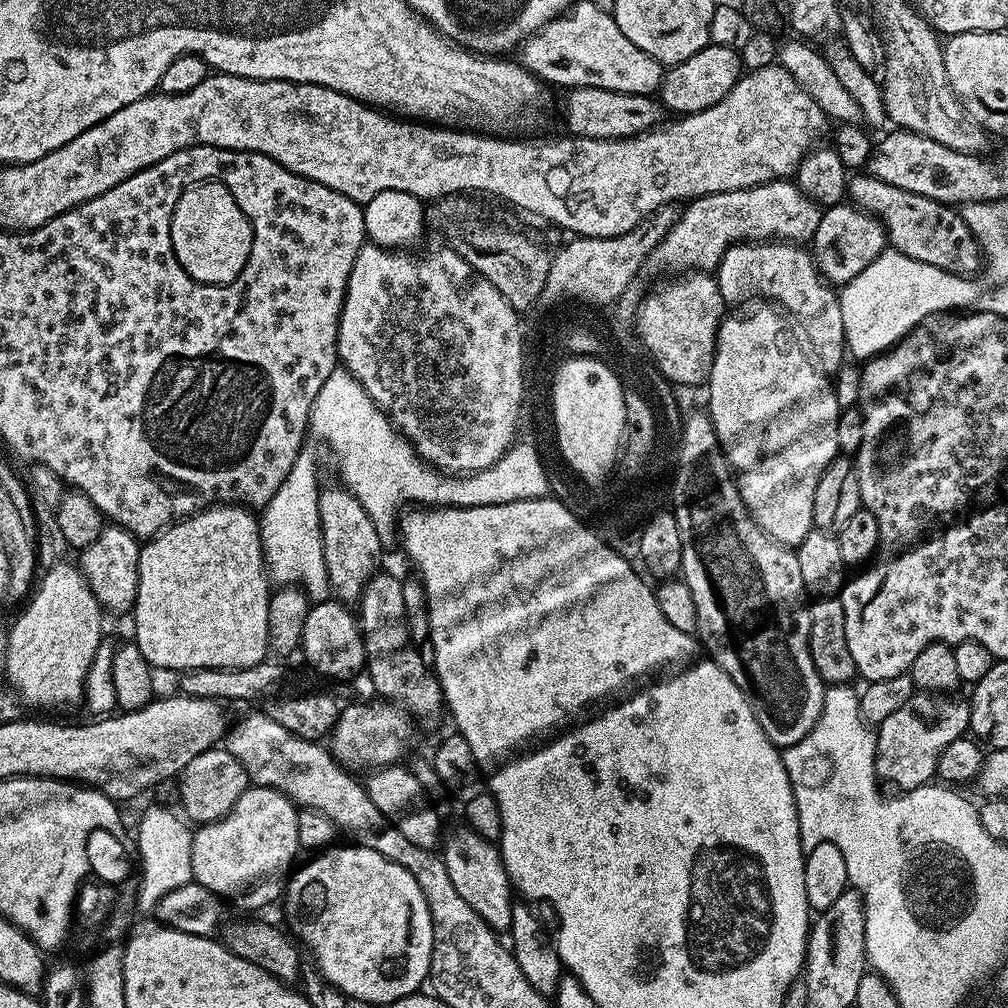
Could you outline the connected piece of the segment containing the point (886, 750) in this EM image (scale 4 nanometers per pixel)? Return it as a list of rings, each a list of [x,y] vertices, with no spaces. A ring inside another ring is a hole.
[[[924,690],[913,693],[910,699],[894,710],[875,729],[876,778],[885,785],[897,784],[900,792],[909,792],[927,784],[937,775],[940,754],[954,740],[963,737],[971,727],[970,704],[967,699],[955,700],[952,694],[935,694]]]

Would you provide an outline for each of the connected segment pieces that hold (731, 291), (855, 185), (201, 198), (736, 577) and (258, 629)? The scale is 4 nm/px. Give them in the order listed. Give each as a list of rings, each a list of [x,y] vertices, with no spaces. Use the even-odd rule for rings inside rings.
[[[775,238],[767,242],[731,244],[726,250],[726,254],[722,254],[720,265],[714,270],[714,275],[725,305],[739,305],[745,298],[767,298],[779,305],[781,309],[787,310],[789,313],[792,311],[800,319],[805,334],[812,339],[812,344],[816,347],[814,359],[825,373],[835,374],[845,364],[846,345],[844,343],[840,297],[837,289],[829,284],[822,273],[816,269],[816,259],[813,258],[807,247],[796,242],[781,242]]]
[[[869,174],[853,175],[849,179],[846,196],[857,208],[869,212],[883,224],[884,231],[888,234],[888,244],[895,251],[918,262],[926,262],[930,266],[953,272],[956,276],[971,277],[976,274],[972,272],[979,268],[981,271],[980,243],[955,207],[934,198],[923,197],[922,194],[911,193],[910,190],[899,189],[898,186]]]
[[[200,181],[179,196],[171,216],[171,246],[179,264],[200,284],[226,285],[242,272],[253,248],[253,226],[229,188],[220,181]]]
[[[707,411],[683,417],[671,490],[670,508],[682,538],[680,572],[690,586],[690,594],[694,594],[694,606],[698,606],[696,632],[703,651],[744,691],[773,744],[789,748],[806,738],[814,722],[818,722],[826,687],[818,670],[814,670],[814,658],[810,658],[810,594],[804,589],[796,553],[789,545],[770,538],[748,512],[734,469],[724,455]]]
[[[217,502],[199,512],[177,519],[164,531],[151,537],[141,547],[138,558],[138,594],[136,595],[136,636],[134,642],[153,669],[173,668],[176,674],[183,674],[193,668],[245,668],[262,662],[269,655],[268,646],[268,598],[270,595],[270,577],[264,562],[264,547],[260,537],[260,522],[255,511],[231,502]]]

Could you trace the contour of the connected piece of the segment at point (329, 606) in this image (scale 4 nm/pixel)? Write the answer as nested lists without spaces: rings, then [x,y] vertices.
[[[325,598],[313,603],[306,614],[306,626],[302,626],[302,638],[299,651],[304,652],[304,660],[316,672],[329,676],[332,680],[352,680],[356,675],[363,673],[366,668],[364,659],[364,633],[360,630],[360,621],[357,613],[352,612],[347,603],[335,598]]]

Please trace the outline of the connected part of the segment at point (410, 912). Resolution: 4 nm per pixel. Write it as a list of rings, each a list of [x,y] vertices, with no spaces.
[[[329,846],[317,851],[313,860],[297,867],[289,875],[282,897],[284,912],[292,923],[295,939],[306,949],[316,969],[349,1001],[391,1006],[398,998],[421,991],[420,983],[430,976],[434,926],[430,906],[422,894],[422,886],[414,882],[414,874],[398,862],[378,854],[378,850],[351,846]]]

